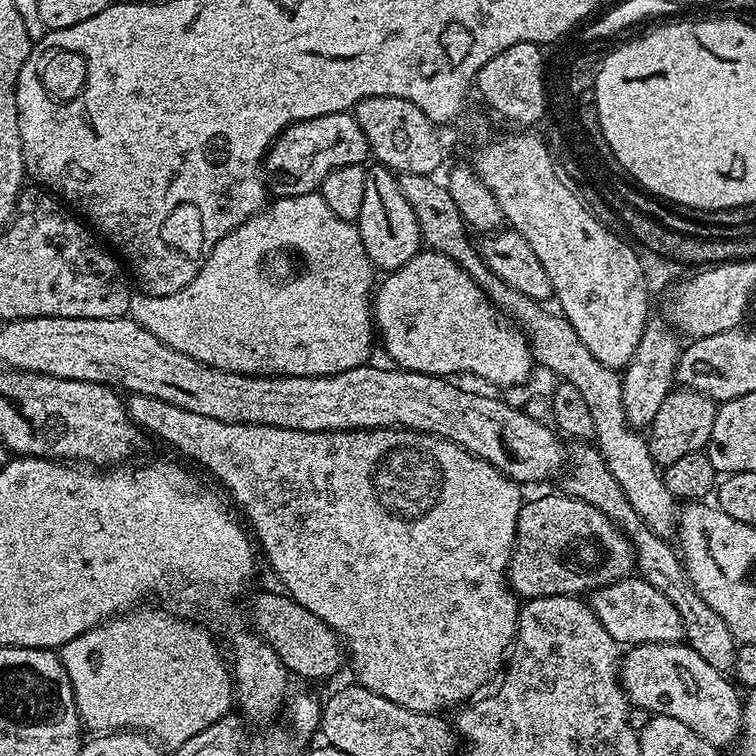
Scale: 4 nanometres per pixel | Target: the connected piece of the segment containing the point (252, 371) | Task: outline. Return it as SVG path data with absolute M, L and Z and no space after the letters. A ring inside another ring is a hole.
M319 192L301 196L281 196L273 199L271 204L261 208L259 212L255 212L246 222L242 222L234 230L230 230L230 234L226 234L226 238L219 240L214 246L214 250L210 250L202 270L198 270L198 274L194 274L194 278L190 282L186 282L186 286L182 286L182 290L165 296L133 295L130 309L131 319L137 320L146 330L150 330L150 334L154 334L154 338L158 338L166 346L187 356L193 355L194 352L198 362L221 368L227 372L245 372L247 376L329 376L330 374L342 374L342 370L354 370L358 366L368 364L372 356L372 340L374 344L374 317L372 314L374 269L366 254L366 246L362 246L359 227L353 221L338 218L338 214L334 214L334 210L330 210L330 206L326 206L326 198L322 198ZM283 248L289 248L290 251L300 255L300 260L304 263L304 272L298 273L293 280L288 280L285 284L275 284L274 281L268 280L267 274L264 273L264 259L271 252L280 252Z

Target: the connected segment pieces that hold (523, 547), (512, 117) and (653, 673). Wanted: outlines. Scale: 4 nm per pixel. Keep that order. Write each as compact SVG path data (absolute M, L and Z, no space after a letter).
M567 494L521 503L516 541L508 563L508 587L520 598L576 596L613 584L634 568L632 544L594 506Z
M518 42L502 54L494 54L486 66L476 75L474 81L475 91L500 116L505 116L512 126L534 126L545 118L540 114L541 109L541 80L540 68L546 64L546 52L542 47L536 52L537 44Z
M687 642L633 644L623 653L618 675L629 705L652 716L669 716L686 722L698 738L706 738L717 750L724 750L731 740L733 743L739 737L744 706L741 697L736 697L737 685L710 666Z

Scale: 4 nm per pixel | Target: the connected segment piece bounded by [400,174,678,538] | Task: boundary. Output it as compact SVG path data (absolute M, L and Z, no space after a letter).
M403 174L400 176L402 194L406 194L406 202L410 202L410 210L414 210L414 218L418 218L420 239L431 251L440 252L446 258L458 262L470 278L494 305L497 312L503 314L511 323L523 332L528 340L528 348L532 352L533 361L544 368L549 368L563 383L574 386L578 394L586 402L590 415L594 418L594 444L599 448L610 474L618 478L618 486L622 486L622 494L634 506L638 518L654 530L654 534L665 538L671 537L678 528L678 501L666 490L664 477L651 458L648 441L637 429L629 426L626 412L622 406L622 376L617 369L602 366L594 354L586 348L582 338L570 326L570 322L562 314L547 312L545 305L538 300L526 298L514 286L508 286L494 270L484 261L480 249L474 243L469 229L466 227L454 198L447 187L440 184L432 176L422 174Z

